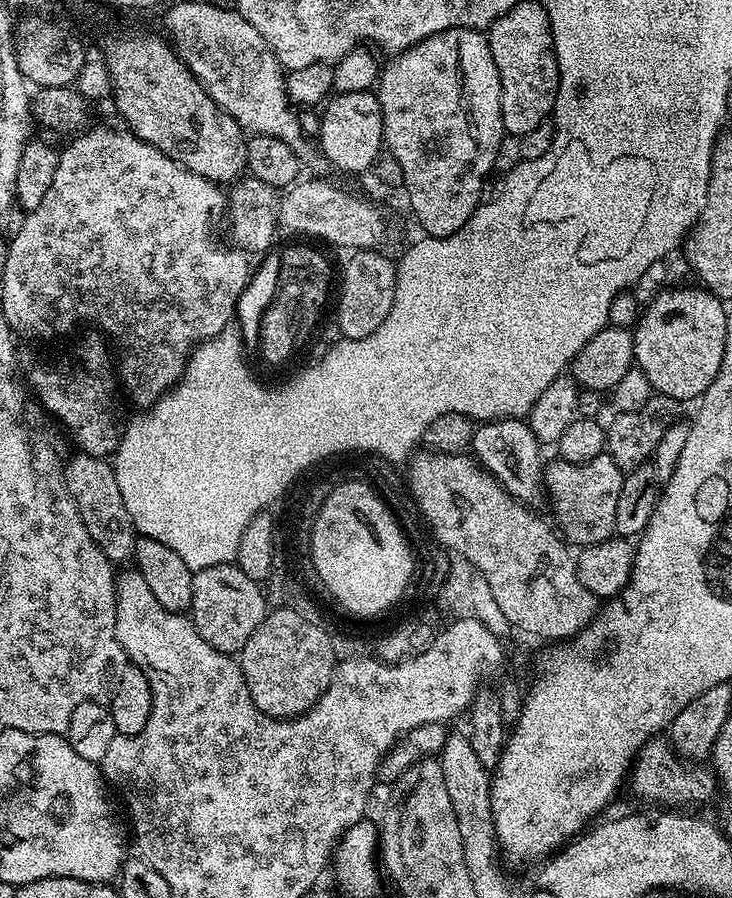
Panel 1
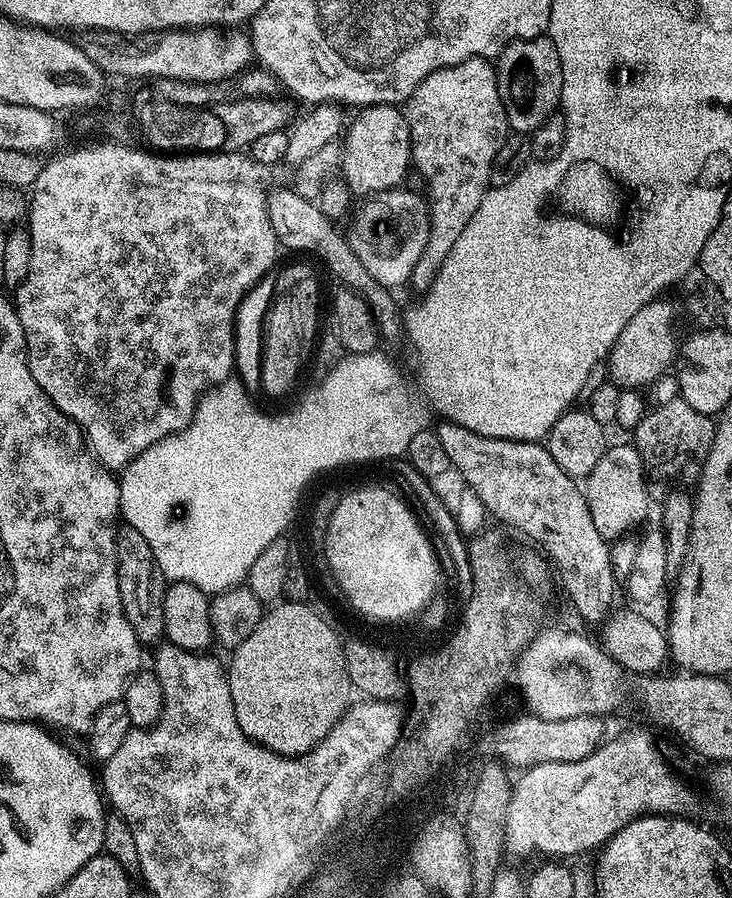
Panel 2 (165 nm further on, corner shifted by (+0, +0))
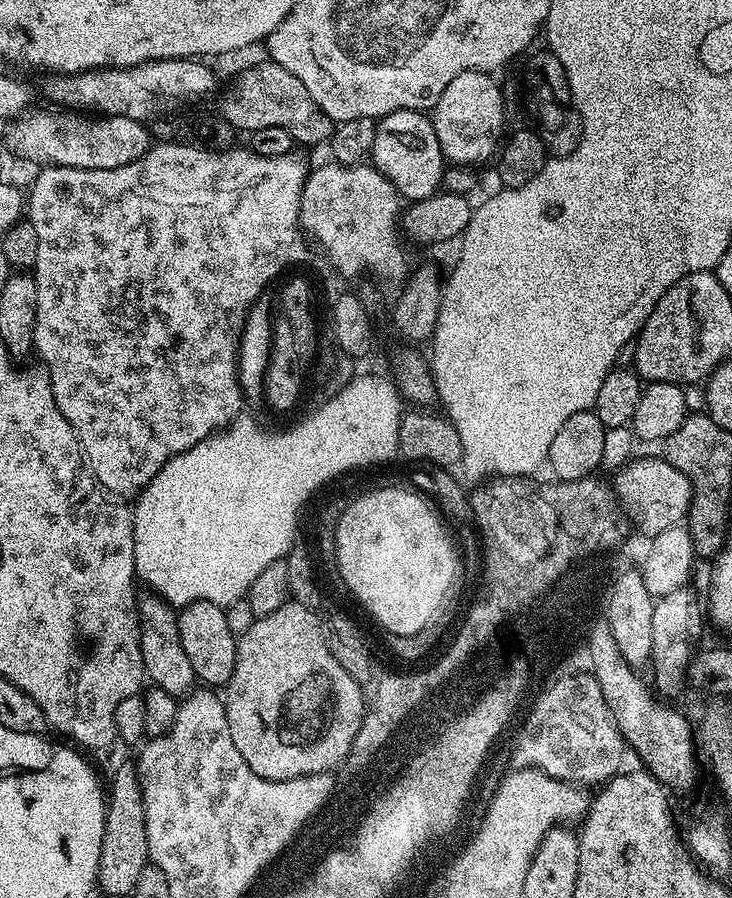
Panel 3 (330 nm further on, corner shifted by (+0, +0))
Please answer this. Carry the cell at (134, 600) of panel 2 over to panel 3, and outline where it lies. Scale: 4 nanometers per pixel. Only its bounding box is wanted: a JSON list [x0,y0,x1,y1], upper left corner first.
[138,594,197,698]

